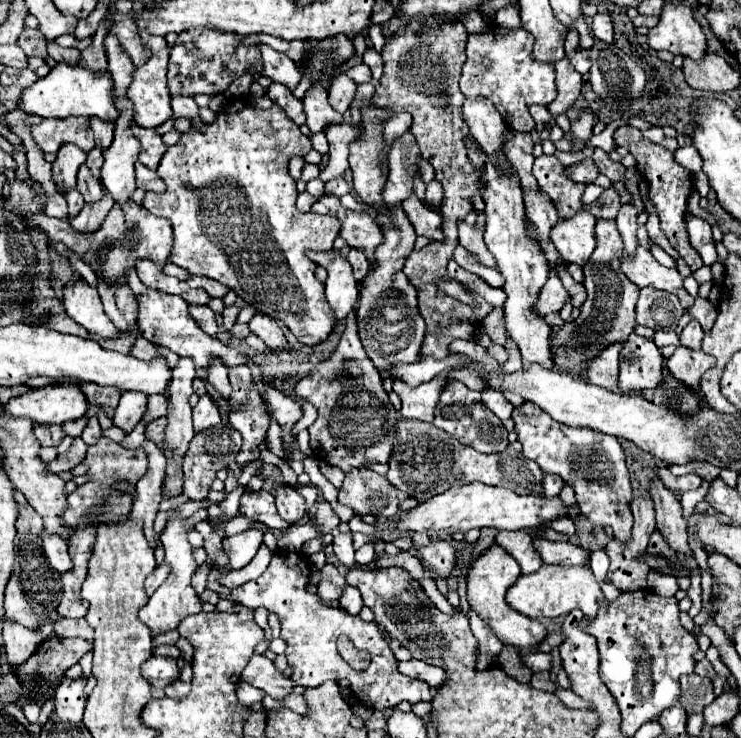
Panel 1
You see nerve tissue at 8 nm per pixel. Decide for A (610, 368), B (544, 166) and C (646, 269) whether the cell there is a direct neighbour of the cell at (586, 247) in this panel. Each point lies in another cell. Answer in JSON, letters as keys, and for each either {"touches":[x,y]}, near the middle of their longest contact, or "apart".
{"A":"apart","B":{"touches":[573,214]},"C":"apart"}

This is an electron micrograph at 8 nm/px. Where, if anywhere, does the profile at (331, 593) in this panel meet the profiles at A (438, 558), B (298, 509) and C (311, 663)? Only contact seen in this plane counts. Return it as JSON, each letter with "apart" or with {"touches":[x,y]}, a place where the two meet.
{"A":"apart","B":"apart","C":{"touches":[320,598]}}

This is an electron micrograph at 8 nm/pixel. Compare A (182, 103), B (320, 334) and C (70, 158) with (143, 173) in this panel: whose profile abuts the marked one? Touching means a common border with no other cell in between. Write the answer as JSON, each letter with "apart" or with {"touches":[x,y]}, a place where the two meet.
{"A":"apart","B":{"touches":[164,184]},"C":"apart"}

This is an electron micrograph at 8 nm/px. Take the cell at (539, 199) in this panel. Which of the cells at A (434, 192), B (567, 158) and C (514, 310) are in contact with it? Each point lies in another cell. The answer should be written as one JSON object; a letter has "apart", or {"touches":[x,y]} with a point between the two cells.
{"A":"apart","B":"apart","C":{"touches":[523,203]}}

